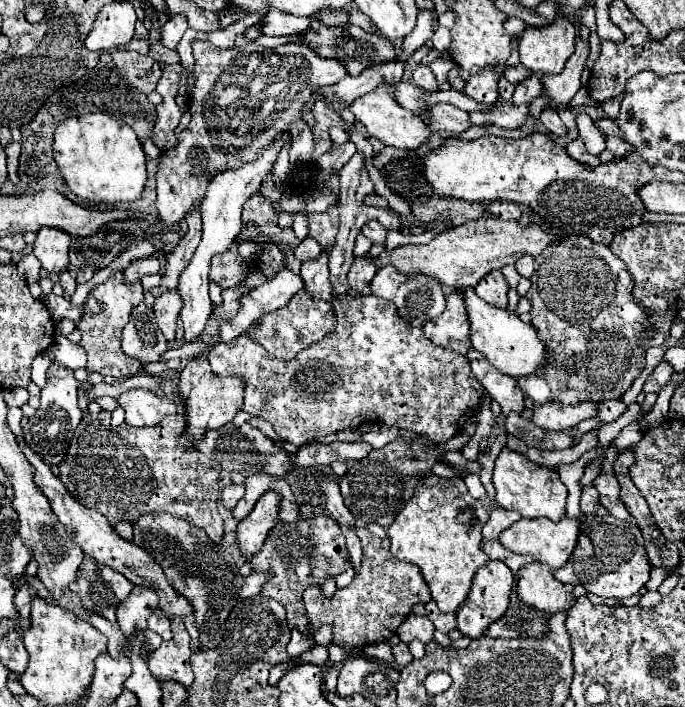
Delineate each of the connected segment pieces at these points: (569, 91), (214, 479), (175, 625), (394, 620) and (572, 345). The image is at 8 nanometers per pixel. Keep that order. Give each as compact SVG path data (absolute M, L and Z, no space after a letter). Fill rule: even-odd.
M577 37L575 53L571 55L571 59L567 59L563 73L559 73L559 75L541 75L545 93L549 95L549 99L555 105L569 103L571 97L579 91L579 87L581 87L579 79L581 79L587 57L589 57L589 43L581 37Z
M101 411L97 415L83 415L75 439L71 441L71 447L67 451L67 459L63 465L59 465L59 479L63 485L79 499L79 503L97 509L103 513L111 525L117 525L119 521L135 521L145 513L153 511L167 511L171 515L179 515L187 523L201 527L207 531L211 541L221 543L223 539L223 519L217 511L217 501L221 495L221 465L203 455L201 451L195 451L193 447L179 445L179 435L185 429L185 417L181 413L167 415L159 425L149 429L135 429L127 423L113 427L111 425L111 413Z
M171 619L171 631L173 639L163 641L161 647L151 653L151 659L147 661L149 671L159 683L177 681L189 687L193 683L193 671L189 665L189 633L181 619Z
M357 529L357 535L363 545L363 565L353 583L345 589L337 589L333 599L325 599L321 587L309 587L303 593L307 615L311 619L309 635L321 625L331 623L335 645L349 649L361 649L369 643L387 641L397 633L403 619L409 617L413 605L431 601L431 593L421 577L421 571L407 561L399 561L389 551L389 539L379 539L367 529Z
M567 235L551 243L535 257L535 273L527 297L533 303L533 327L547 345L551 367L539 375L517 379L519 387L535 403L581 403L621 397L645 367L645 351L639 347L643 333L651 333L647 311L631 299L631 275L625 263L607 245L593 243L587 235ZM575 355L577 369L563 371L557 361Z

